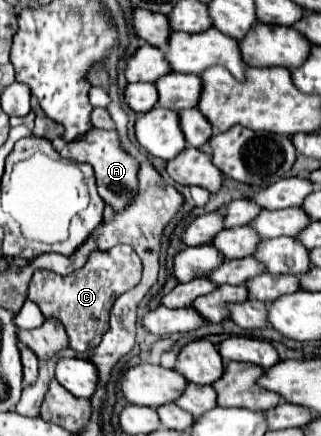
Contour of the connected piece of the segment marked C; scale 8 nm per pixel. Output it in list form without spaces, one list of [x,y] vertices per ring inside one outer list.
[[[116,245],[110,251],[92,251],[86,265],[68,277],[60,277],[48,269],[36,269],[28,287],[28,299],[40,305],[48,319],[58,319],[74,351],[90,351],[100,345],[102,335],[108,331],[110,309],[122,293],[140,283],[142,263],[130,245]]]

